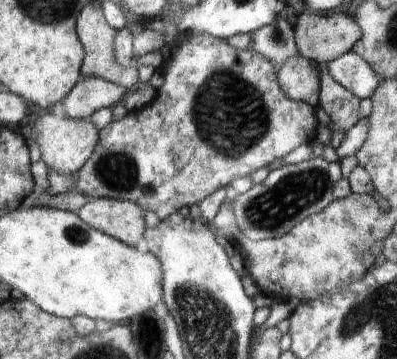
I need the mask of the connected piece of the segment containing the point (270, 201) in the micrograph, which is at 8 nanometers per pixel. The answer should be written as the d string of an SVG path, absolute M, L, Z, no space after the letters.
M360 118L345 132L345 138L337 148L339 156L337 162L331 163L323 157L315 157L298 164L286 164L270 172L261 184L254 185L245 194L239 193L230 204L230 210L241 234L251 241L280 238L299 222L322 212L334 200L334 185L342 178L340 161L344 157L355 155L355 152L365 143L369 132L368 123L368 118Z

